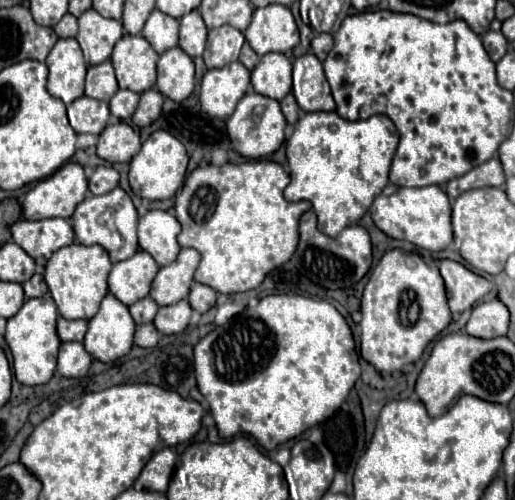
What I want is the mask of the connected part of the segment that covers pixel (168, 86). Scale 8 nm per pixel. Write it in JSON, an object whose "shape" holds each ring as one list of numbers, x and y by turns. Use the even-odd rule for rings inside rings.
{"shape":[[172,47,158,59,158,91,172,101,184,101,194,91,194,61,180,49]]}

